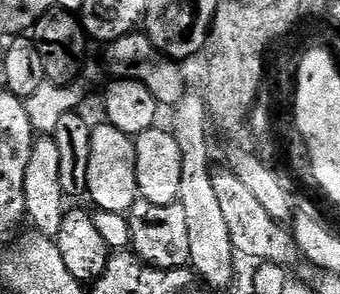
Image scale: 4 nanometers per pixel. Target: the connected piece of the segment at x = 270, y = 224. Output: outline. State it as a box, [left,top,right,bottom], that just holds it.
[214,168,299,268]

